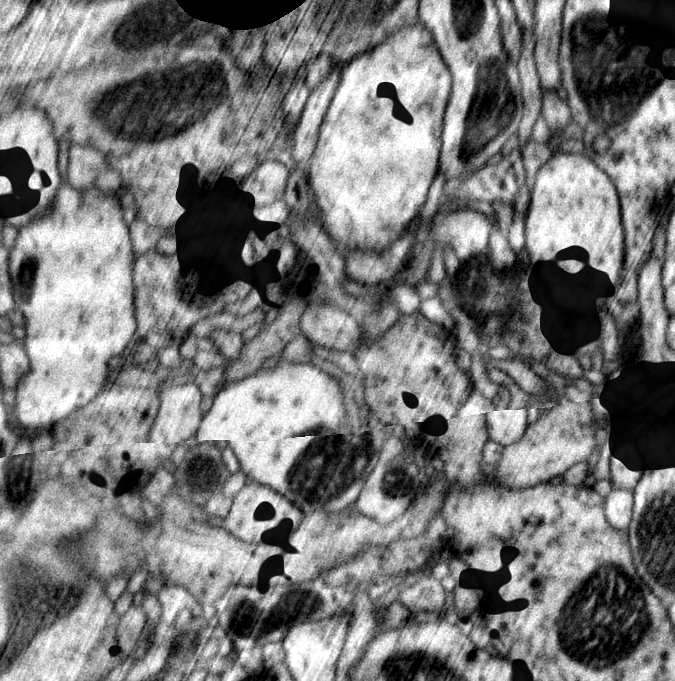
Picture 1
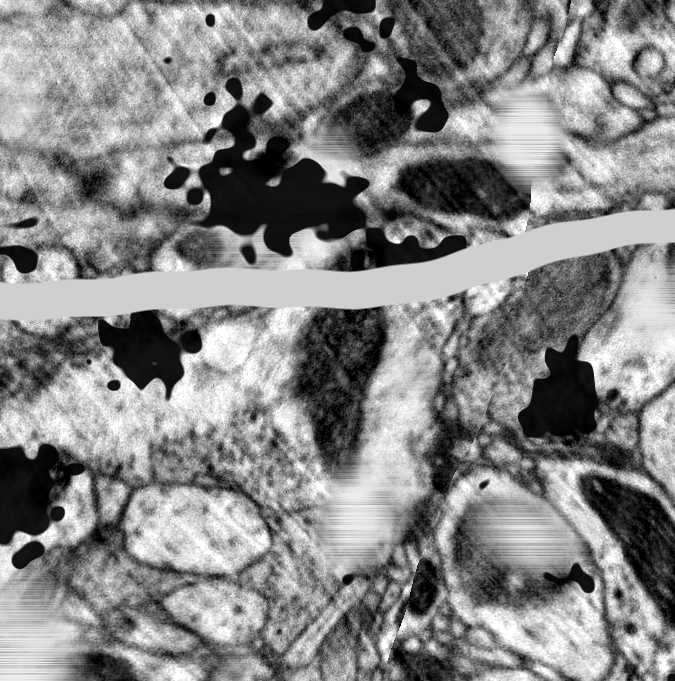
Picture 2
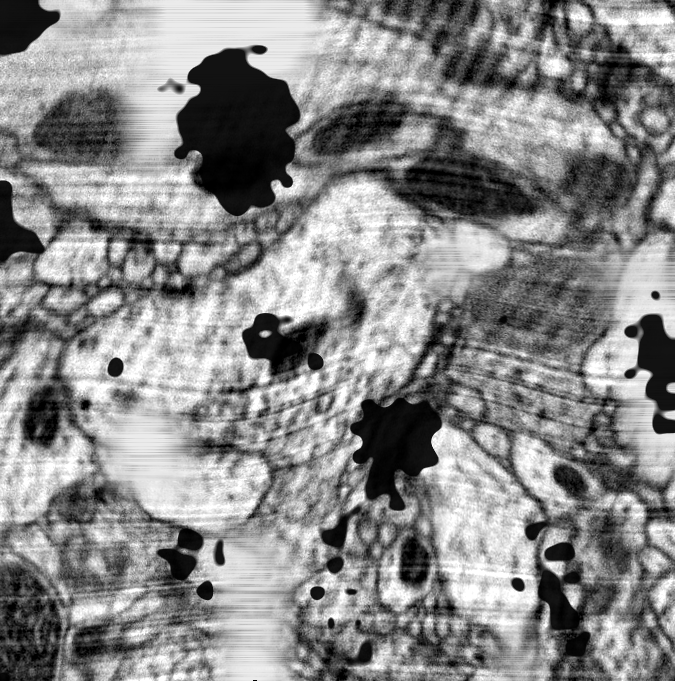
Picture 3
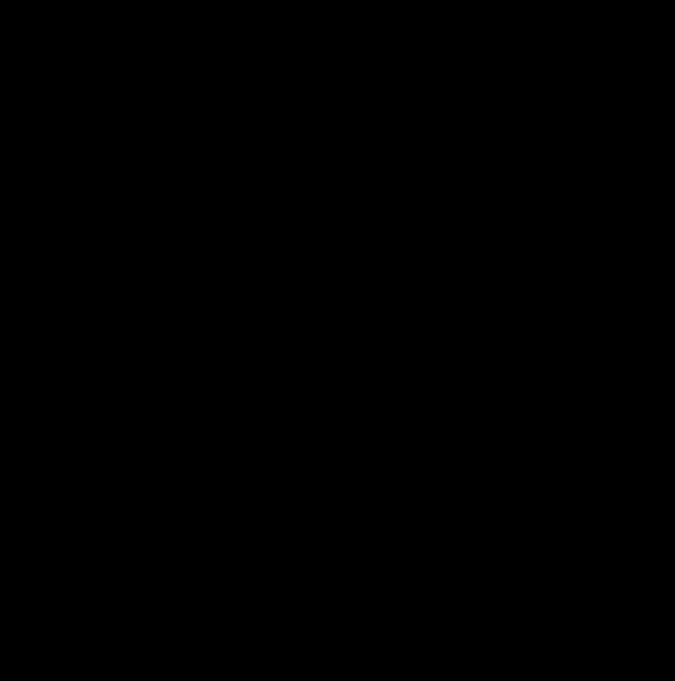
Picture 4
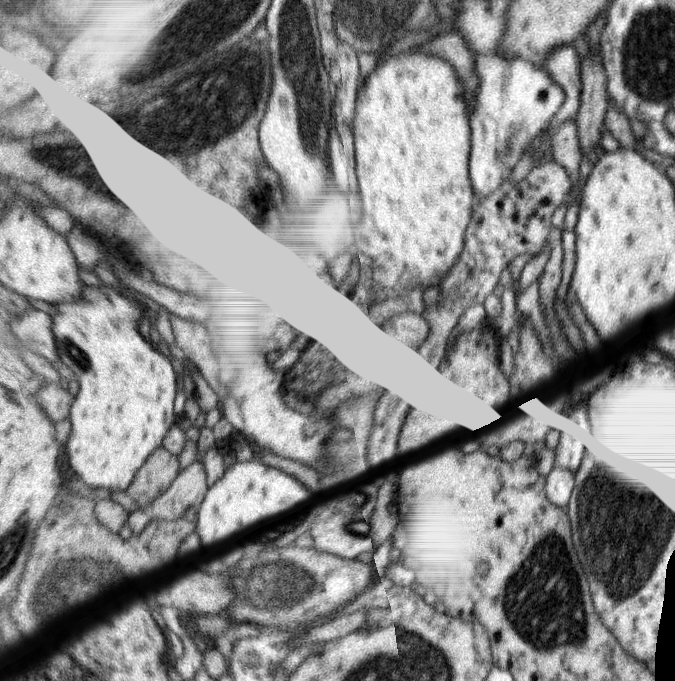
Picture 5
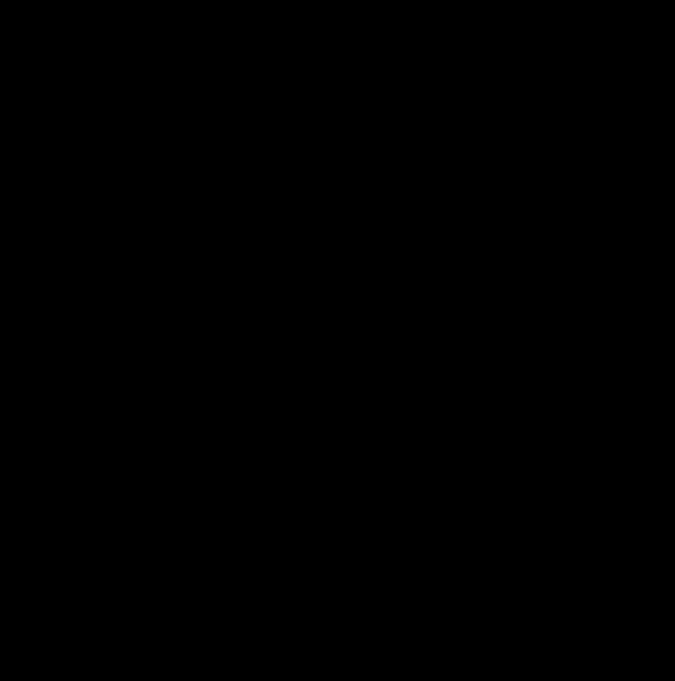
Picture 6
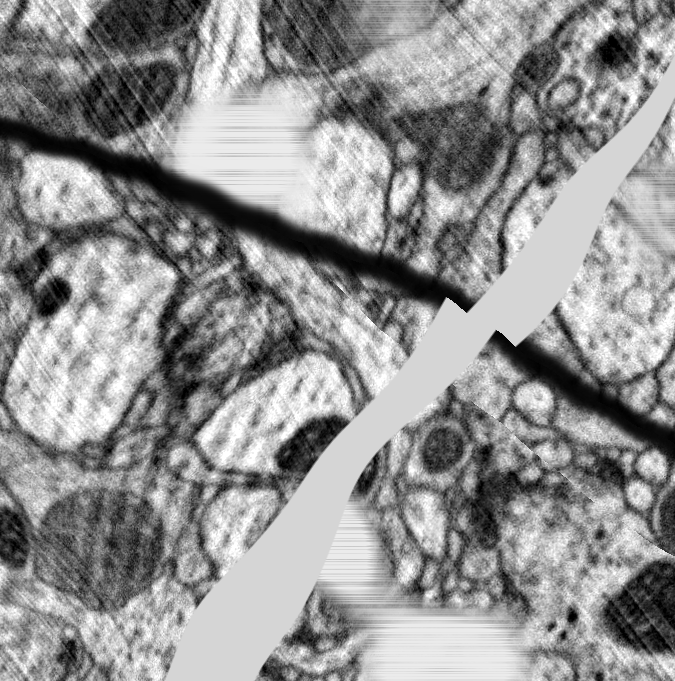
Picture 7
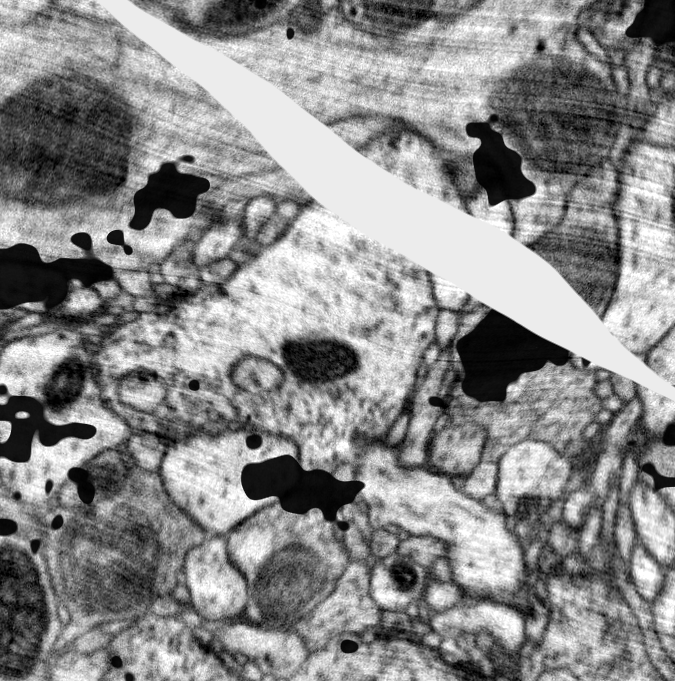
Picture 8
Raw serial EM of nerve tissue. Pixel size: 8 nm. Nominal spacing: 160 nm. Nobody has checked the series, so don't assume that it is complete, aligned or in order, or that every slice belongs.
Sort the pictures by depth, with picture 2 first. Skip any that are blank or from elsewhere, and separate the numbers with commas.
2, 3, 8, 7, 5, 1

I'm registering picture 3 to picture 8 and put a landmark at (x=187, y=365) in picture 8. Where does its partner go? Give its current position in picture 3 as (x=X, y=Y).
(x=184, y=378)

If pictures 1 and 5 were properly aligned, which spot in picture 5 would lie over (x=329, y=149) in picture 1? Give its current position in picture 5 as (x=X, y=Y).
(x=364, y=137)

